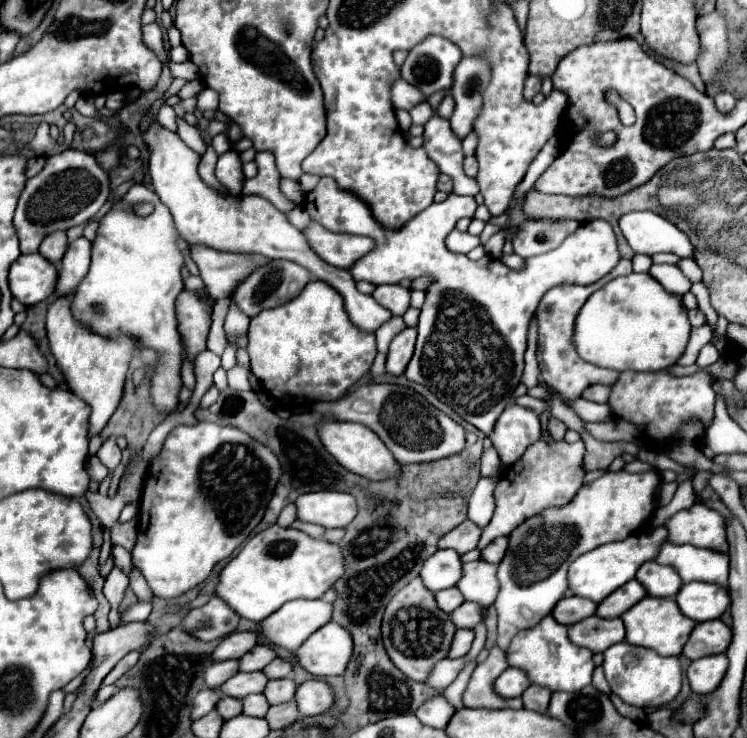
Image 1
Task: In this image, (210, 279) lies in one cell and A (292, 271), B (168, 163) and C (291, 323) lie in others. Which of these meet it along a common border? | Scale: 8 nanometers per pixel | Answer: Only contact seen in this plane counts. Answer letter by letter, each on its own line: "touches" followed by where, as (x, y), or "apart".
A: touches (251, 273)
B: touches (229, 251)
C: apart

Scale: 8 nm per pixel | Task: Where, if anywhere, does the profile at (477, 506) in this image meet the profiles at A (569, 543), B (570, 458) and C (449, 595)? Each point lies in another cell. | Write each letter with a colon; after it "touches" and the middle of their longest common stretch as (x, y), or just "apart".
A: apart
B: touches (494, 503)
C: apart

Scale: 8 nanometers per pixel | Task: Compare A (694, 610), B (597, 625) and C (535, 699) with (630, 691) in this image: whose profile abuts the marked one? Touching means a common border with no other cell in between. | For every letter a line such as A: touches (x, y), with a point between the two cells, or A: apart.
A: apart
B: touches (613, 644)
C: apart

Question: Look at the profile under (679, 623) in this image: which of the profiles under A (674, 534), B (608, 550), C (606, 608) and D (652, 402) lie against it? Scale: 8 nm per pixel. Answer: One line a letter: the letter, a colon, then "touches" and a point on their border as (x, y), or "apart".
A: apart
B: apart
C: touches (632, 605)
D: apart

